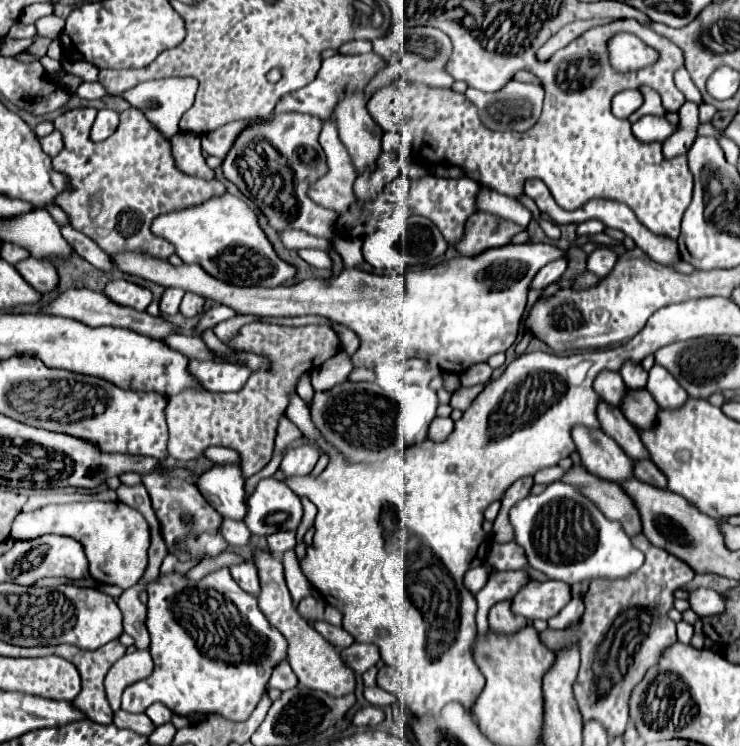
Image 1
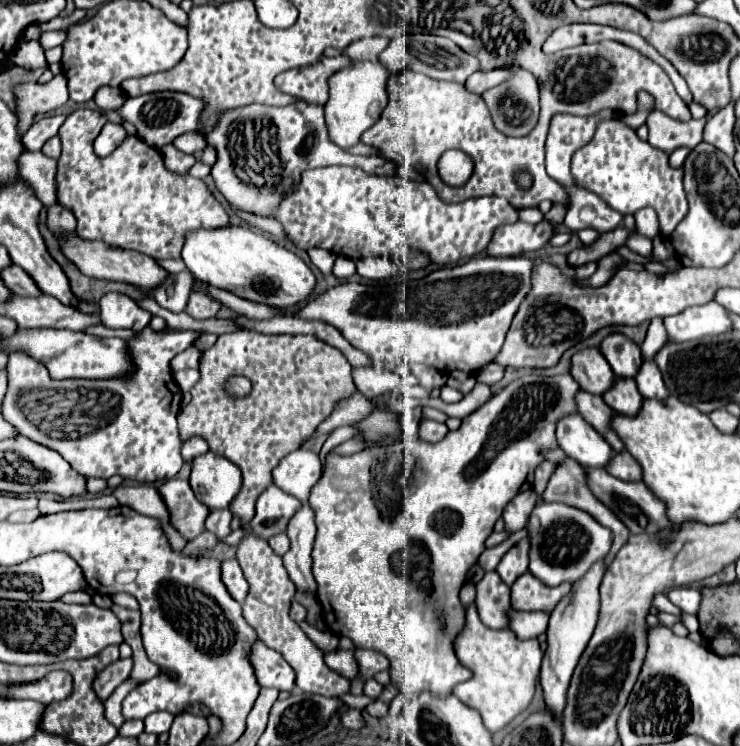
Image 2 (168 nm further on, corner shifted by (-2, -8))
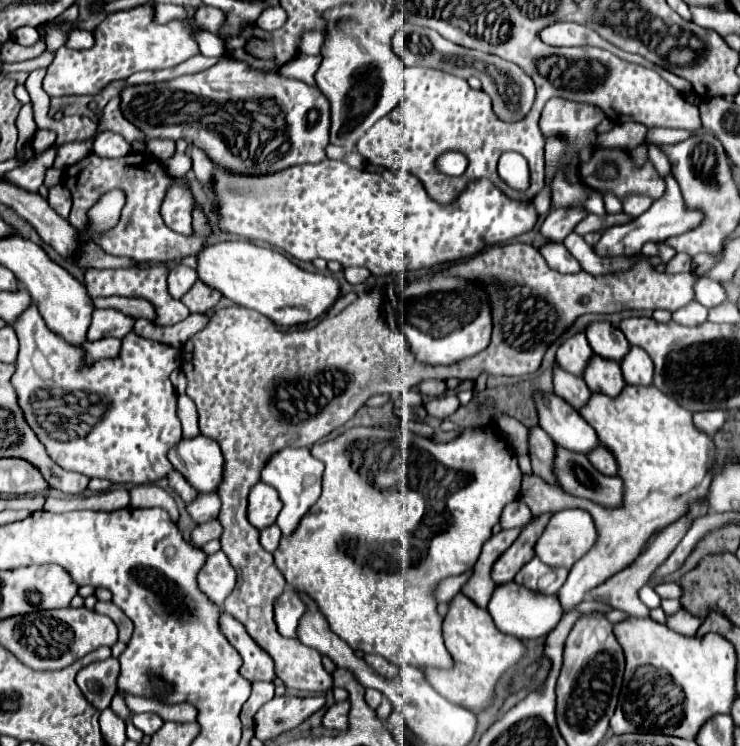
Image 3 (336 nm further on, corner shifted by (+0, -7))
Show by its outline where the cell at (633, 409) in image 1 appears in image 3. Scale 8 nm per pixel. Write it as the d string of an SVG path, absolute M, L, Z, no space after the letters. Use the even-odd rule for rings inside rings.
M592 355L592 357L594 359L590 359L590 365L586 365L584 369L586 385L590 387L590 391L616 397L626 385L626 381L622 379L620 365L610 359L600 359L598 355Z

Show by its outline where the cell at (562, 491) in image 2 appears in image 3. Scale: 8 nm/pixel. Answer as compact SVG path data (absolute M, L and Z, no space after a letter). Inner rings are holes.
M532 427L528 431L528 453L530 453L530 463L532 463L532 471L542 477L544 481L558 485L558 481L552 475L552 461L554 461L554 441L540 429L540 427Z

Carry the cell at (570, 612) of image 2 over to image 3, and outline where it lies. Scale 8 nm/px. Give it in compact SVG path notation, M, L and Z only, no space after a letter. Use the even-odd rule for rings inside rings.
M626 385L616 397L592 393L586 407L580 407L578 413L594 427L598 441L610 449L616 459L616 475L624 483L622 507L602 509L598 503L570 497L562 489L558 491L556 485L550 485L536 475L524 475L520 491L520 499L528 503L534 517L548 511L580 507L590 511L596 523L598 539L594 547L574 565L574 569L570 569L570 575L562 585L560 603L566 611L572 611L590 589L628 567L658 529L668 527L688 511L690 501L706 499L714 457L714 443L708 435L696 431L692 413L654 385Z

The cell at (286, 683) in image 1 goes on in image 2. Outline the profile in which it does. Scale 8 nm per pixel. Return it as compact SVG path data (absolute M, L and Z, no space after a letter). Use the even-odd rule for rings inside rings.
M258 642L256 648L252 648L252 664L260 686L286 692L294 690L292 666L284 660L284 656L280 656L280 652L268 648L264 642Z

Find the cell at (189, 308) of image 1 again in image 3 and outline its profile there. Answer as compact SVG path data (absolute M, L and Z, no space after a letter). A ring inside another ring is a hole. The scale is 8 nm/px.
M198 279L192 289L182 297L182 303L190 309L190 313L208 313L220 301L220 297L220 291L208 287Z

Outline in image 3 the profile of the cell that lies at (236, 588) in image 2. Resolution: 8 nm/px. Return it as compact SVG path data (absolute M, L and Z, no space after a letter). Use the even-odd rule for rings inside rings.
M222 551L210 555L196 577L198 589L218 607L222 607L222 599L226 599L226 593L234 587L234 579L234 567L230 567L230 561Z

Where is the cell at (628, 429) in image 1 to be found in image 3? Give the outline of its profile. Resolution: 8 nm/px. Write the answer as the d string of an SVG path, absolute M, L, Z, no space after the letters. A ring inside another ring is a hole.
M554 363L552 367L552 383L554 383L554 393L564 401L568 401L574 409L580 409L592 395L582 377L568 375L568 371L564 371L558 363Z

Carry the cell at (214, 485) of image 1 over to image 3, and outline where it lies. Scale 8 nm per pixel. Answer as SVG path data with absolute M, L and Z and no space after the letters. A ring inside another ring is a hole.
M198 435L192 439L182 439L168 451L168 459L176 471L180 471L188 483L200 493L216 491L224 459L220 447L214 439Z

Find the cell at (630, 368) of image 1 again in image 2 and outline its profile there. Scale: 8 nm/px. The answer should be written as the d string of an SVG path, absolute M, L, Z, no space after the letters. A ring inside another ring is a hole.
M612 334L602 342L602 354L618 378L636 378L642 356L640 348L622 334Z

